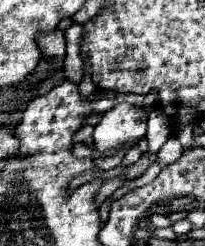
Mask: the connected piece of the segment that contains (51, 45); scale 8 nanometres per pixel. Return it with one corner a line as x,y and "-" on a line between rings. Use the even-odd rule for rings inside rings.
61,29
53,31
53,35
41,35
39,47
43,57
55,57
63,59
65,57
65,33

